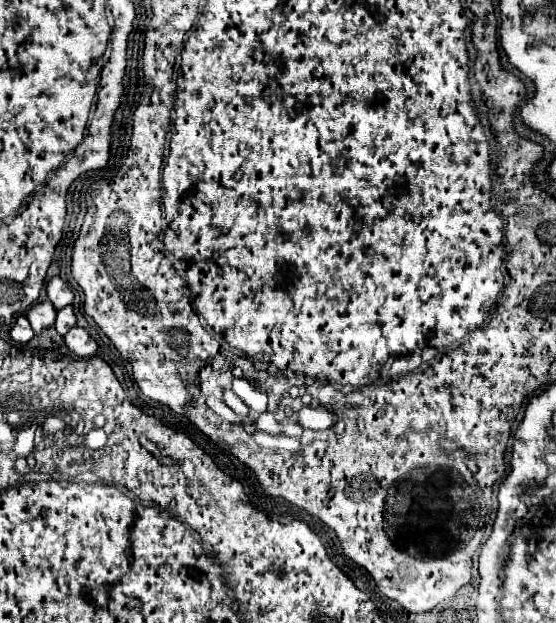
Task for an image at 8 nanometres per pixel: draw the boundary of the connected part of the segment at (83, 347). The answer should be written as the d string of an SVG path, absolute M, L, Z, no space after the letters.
M82 327L70 329L70 333L66 333L66 337L64 337L64 343L78 357L94 357L98 353L98 343Z

